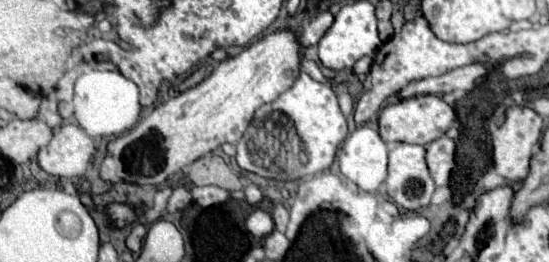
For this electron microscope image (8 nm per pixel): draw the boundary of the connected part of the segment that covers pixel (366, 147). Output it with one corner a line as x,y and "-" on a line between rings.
357,127
339,149
339,169
363,191
375,193
387,179
387,147
371,127

